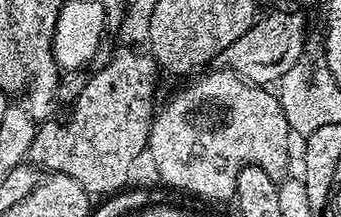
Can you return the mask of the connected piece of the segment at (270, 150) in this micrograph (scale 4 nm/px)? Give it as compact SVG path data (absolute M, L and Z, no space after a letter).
M229 70L218 71L222 72L207 71L202 74L207 76L199 75L199 80L187 92L180 93L163 112L161 109L155 115L150 125L148 156L154 159L154 168L167 189L179 188L180 191L191 192L202 200L233 201L236 178L247 164L256 166L275 178L287 175L292 133L281 99L275 93L273 96L269 87L251 84L243 76Z

